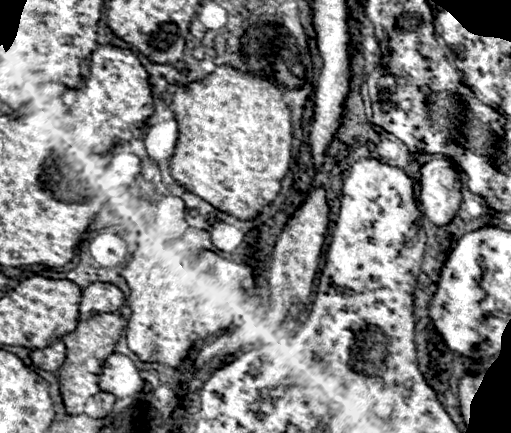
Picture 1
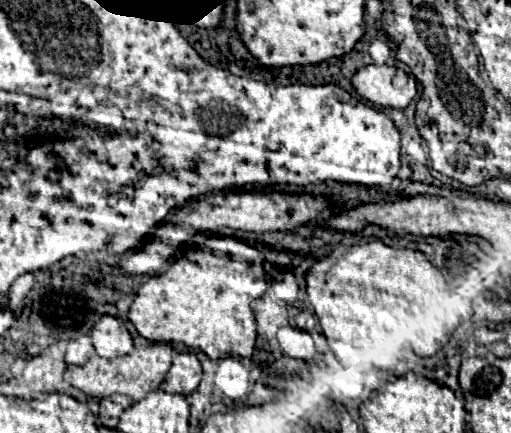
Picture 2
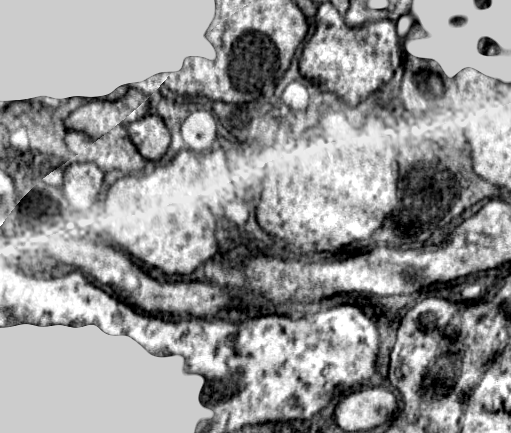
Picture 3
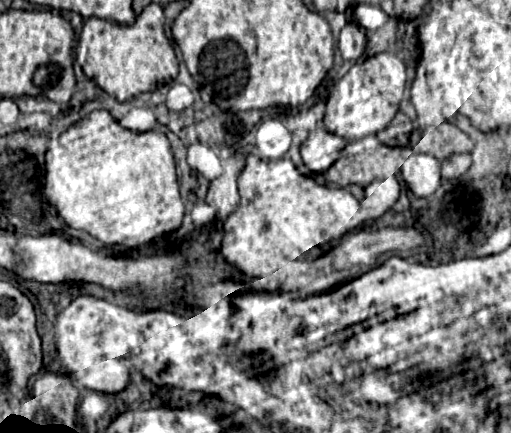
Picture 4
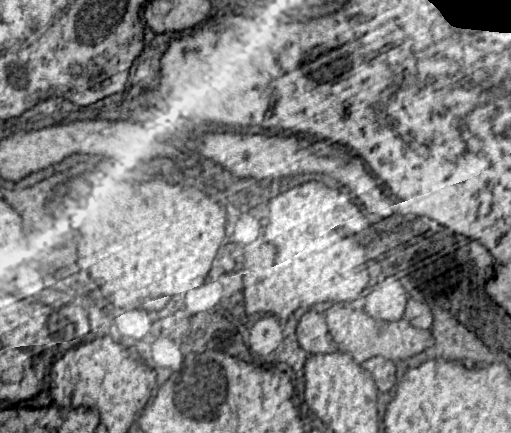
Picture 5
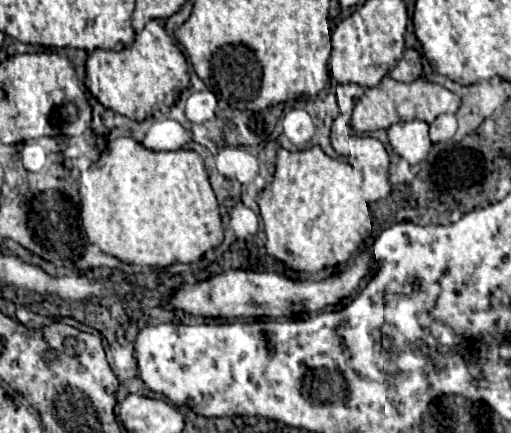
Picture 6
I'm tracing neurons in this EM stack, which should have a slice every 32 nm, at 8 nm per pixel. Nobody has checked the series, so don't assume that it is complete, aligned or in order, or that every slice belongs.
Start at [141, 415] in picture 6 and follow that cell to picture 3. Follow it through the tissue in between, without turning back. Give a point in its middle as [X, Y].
[360, 411]

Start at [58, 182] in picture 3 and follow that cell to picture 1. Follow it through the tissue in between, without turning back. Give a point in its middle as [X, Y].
[100, 405]

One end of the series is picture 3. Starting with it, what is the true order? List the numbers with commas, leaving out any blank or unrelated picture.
3, 4, 2, 5, 1, 6

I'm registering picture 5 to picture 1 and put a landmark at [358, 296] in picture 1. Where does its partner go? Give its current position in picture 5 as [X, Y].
[278, 86]

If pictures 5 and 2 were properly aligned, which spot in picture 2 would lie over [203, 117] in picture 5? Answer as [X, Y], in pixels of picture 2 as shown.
[332, 178]

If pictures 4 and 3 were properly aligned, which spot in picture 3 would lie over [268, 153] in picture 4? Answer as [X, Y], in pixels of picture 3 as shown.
[202, 145]

